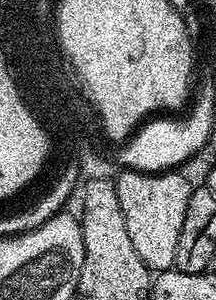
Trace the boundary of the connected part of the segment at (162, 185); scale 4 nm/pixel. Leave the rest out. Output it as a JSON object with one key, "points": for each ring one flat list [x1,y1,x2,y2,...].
{"points":[[122,170,121,176,116,176,115,182,117,185,117,192,119,193,119,205,123,209,123,221,127,221,127,233,131,236,131,245,135,245,135,253,139,253,139,257,143,261,143,265,149,267,150,272,160,273,170,270,175,261,175,249,179,245,179,229,183,229,183,217,187,217,187,201,191,197,191,193,195,189,194,184,189,184,187,180,181,175,176,175,175,172,169,171,166,175,164,173,150,173,148,171,133,171]]}

